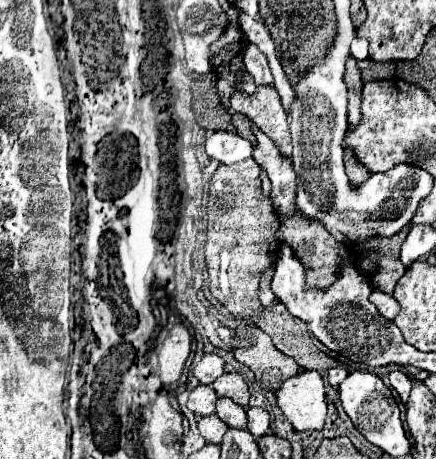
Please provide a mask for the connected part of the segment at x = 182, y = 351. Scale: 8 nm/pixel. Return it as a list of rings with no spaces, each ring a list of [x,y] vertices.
[[[176,323],[158,351],[160,379],[164,385],[174,385],[182,377],[190,355],[190,343],[190,331],[182,323]]]

